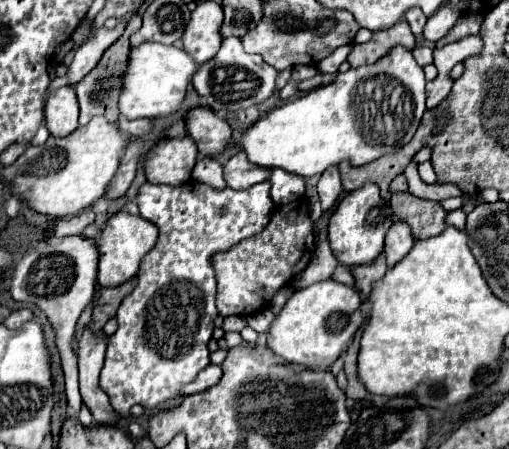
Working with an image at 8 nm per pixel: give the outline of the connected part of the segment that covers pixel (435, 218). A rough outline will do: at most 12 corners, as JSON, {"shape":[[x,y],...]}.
{"shape":[[403,193],[395,205],[415,239],[445,229],[447,211],[437,201]]}

